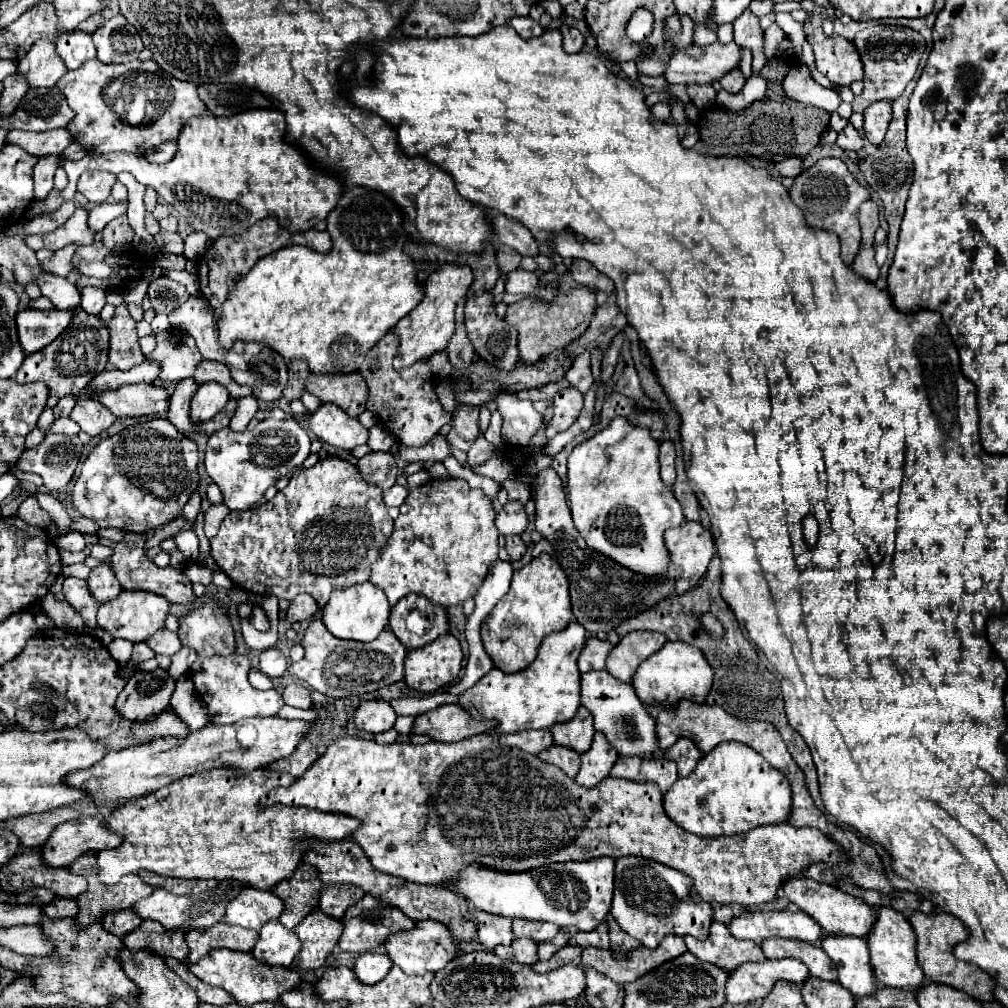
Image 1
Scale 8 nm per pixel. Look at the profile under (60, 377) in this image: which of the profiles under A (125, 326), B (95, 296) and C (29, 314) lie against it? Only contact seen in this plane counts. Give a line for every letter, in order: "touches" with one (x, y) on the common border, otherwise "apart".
A: touches (109, 343)
B: touches (87, 311)
C: touches (55, 338)

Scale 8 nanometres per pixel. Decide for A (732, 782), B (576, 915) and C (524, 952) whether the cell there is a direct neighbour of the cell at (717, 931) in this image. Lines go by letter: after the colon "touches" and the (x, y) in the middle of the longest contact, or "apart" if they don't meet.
A: apart
B: apart
C: apart

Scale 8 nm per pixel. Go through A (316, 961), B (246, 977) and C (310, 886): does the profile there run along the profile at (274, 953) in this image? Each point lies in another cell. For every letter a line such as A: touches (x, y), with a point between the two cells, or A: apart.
A: touches (301, 945)
B: touches (269, 962)
C: touches (284, 925)

